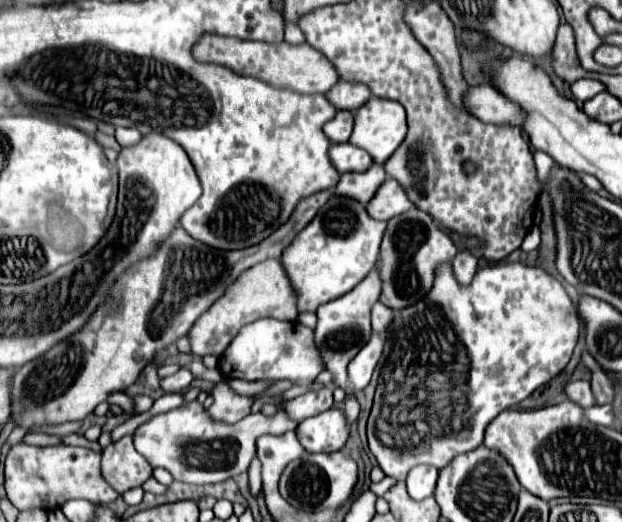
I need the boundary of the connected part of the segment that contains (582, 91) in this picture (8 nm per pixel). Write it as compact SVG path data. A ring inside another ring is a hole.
M577 80L571 84L571 92L573 92L575 100L579 100L579 102L589 100L603 90L605 90L605 86L601 86L601 82L597 82L597 80Z

